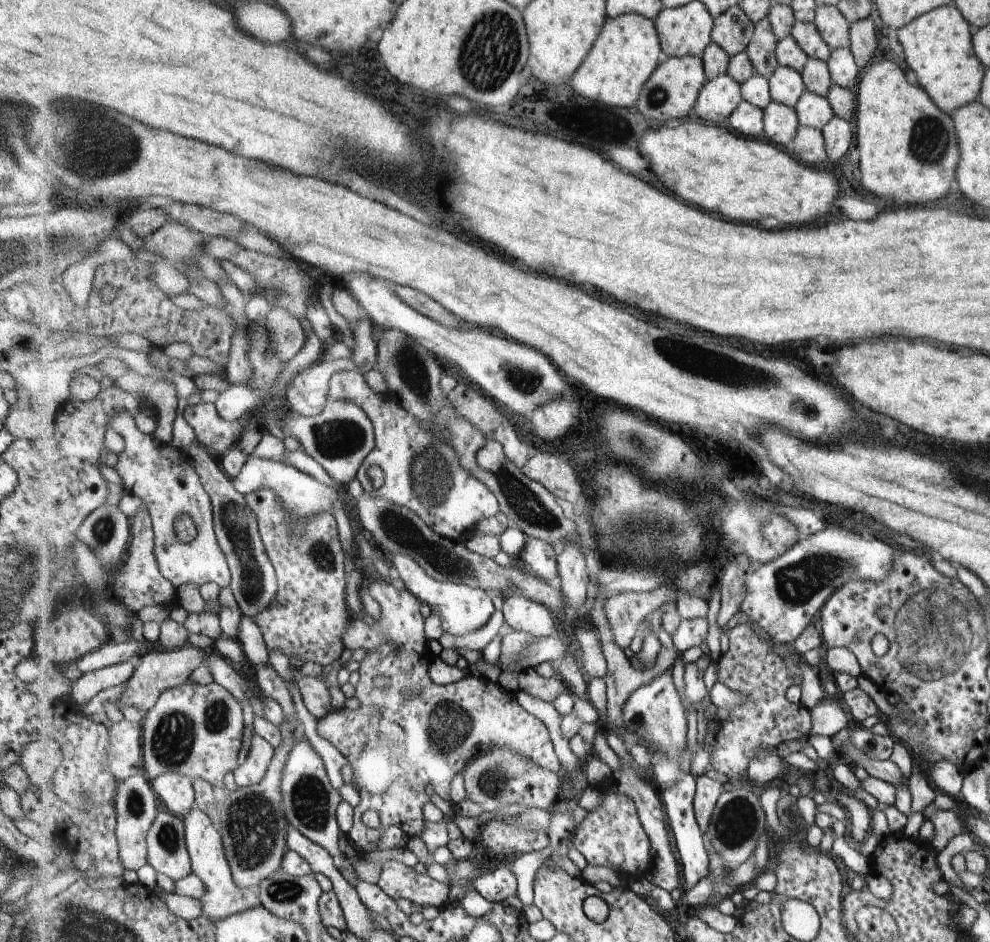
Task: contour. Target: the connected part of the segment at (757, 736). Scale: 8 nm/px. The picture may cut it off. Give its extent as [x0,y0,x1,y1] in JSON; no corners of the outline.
[708,623,813,781]

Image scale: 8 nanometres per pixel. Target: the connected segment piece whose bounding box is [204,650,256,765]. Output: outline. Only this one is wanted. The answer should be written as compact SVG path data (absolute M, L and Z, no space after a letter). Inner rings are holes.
M208 651L206 662L204 663L211 670L213 680L221 683L227 690L234 694L243 707L243 718L245 718L245 734L243 734L243 744L239 750L239 765L245 764L248 761L249 751L251 750L250 742L255 738L255 728L253 721L256 719L253 712L253 704L249 698L249 686L247 680L231 666L230 661L227 661L217 651Z

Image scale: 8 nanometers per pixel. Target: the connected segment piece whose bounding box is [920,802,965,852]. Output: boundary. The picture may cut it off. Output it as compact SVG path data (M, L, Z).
M931 802L920 812L923 818L929 820L933 825L934 834L928 843L933 849L937 850L937 852L943 850L953 836L965 832L960 814L951 809L939 810L935 808Z

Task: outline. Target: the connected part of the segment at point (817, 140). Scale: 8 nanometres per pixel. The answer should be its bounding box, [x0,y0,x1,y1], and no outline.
[793,125,829,168]

